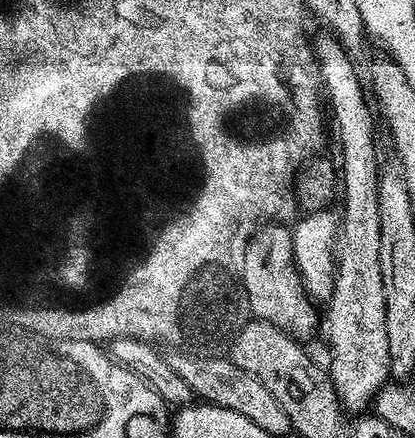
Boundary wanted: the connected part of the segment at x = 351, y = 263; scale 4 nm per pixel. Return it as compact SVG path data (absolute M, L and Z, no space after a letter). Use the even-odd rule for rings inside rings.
M322 33L313 39L313 55L317 63L317 74L325 88L325 95L331 98L331 111L335 114L335 131L339 134L339 151L343 154L343 215L341 211L341 234L337 239L337 266L335 284L330 299L326 300L325 327L327 343L331 346L331 384L339 395L344 412L363 413L372 406L376 393L389 381L389 333L385 333L385 281L381 281L381 219L379 217L379 147L375 144L375 119L371 107L363 96L363 87L355 76L354 62L348 61L338 39Z

